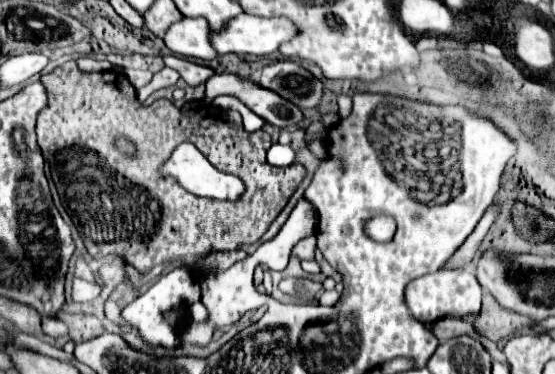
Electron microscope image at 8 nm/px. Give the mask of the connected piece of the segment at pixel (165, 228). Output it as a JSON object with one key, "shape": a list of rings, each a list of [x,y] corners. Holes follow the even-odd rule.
{"shape":[[[66,61],[52,73],[42,75],[40,83],[48,93],[48,105],[38,113],[38,147],[50,163],[52,179],[58,187],[58,193],[60,187],[64,187],[68,215],[74,227],[78,229],[82,241],[86,241],[88,251],[96,253],[96,259],[102,255],[120,255],[126,263],[142,271],[166,263],[168,259],[176,259],[190,271],[196,271],[196,259],[200,255],[206,255],[210,251],[238,249],[240,245],[258,241],[276,219],[276,215],[284,209],[290,195],[296,191],[298,183],[306,175],[306,169],[300,163],[294,163],[290,167],[268,165],[266,151],[272,145],[270,135],[262,129],[248,133],[242,127],[242,119],[236,111],[224,111],[216,105],[200,103],[184,113],[168,99],[158,99],[152,105],[144,107],[136,99],[136,91],[122,71],[86,75],[78,71],[76,61]],[[118,135],[132,135],[138,159],[126,159],[114,149],[114,139]],[[184,141],[194,143],[216,169],[240,177],[246,185],[244,197],[236,201],[212,201],[208,197],[196,197],[188,193],[170,177],[160,179],[156,175],[158,165],[164,163],[176,149],[176,145]]]}

